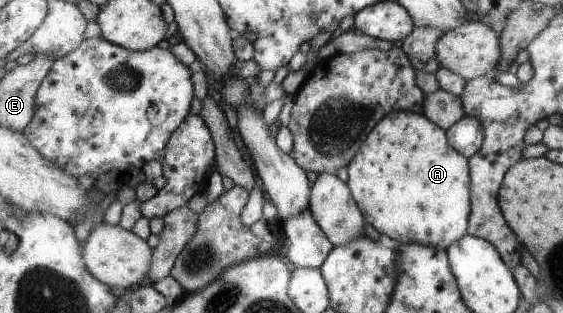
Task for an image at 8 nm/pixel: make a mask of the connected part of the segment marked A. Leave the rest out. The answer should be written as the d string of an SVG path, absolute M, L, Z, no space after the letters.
M396 111L382 119L347 171L347 182L366 222L383 235L401 244L425 244L447 251L468 234L472 217L470 158L453 148L444 128L424 113Z

